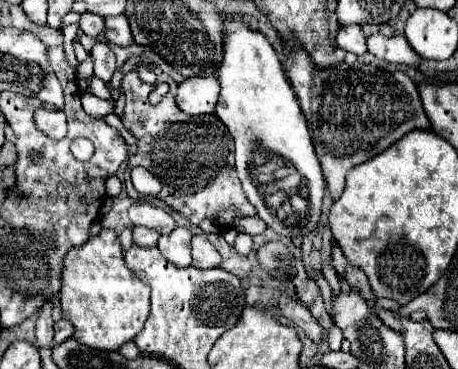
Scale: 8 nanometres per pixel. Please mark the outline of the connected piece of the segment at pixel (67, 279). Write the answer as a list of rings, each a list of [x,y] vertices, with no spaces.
[[[102,230],[98,236],[92,236],[86,244],[72,248],[66,254],[60,304],[62,304],[62,316],[74,324],[74,338],[80,344],[110,352],[120,350],[122,344],[130,342],[144,328],[144,322],[150,314],[150,288],[126,268],[118,236],[112,230]]]

